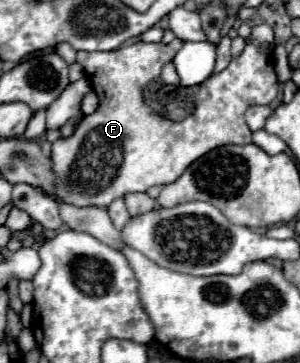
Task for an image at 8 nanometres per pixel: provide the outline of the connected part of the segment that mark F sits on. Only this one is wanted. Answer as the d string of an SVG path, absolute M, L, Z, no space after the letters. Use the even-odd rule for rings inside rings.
M260 23L252 27L252 35L246 41L244 51L230 61L230 65L220 71L212 73L208 79L204 79L198 85L184 87L178 85L174 93L164 93L164 87L158 87L156 91L150 91L148 85L160 81L160 73L164 63L172 61L178 49L182 47L180 39L174 39L172 43L144 43L136 41L130 45L124 45L114 51L78 51L76 63L80 63L86 71L86 75L92 81L94 91L100 97L100 105L92 115L84 115L78 123L78 129L74 131L74 137L60 137L52 143L52 159L54 159L54 173L56 173L56 195L72 205L88 207L108 207L114 199L124 197L128 193L146 191L152 185L166 185L176 181L190 163L194 163L198 157L206 155L210 149L222 147L222 145L246 145L252 143L252 131L248 129L244 121L244 113L250 105L268 105L276 99L280 81L274 71L274 61L270 51L274 49L274 31L270 25ZM170 97L184 99L194 111L188 113L182 121L172 121L168 117L162 117L162 101Z

